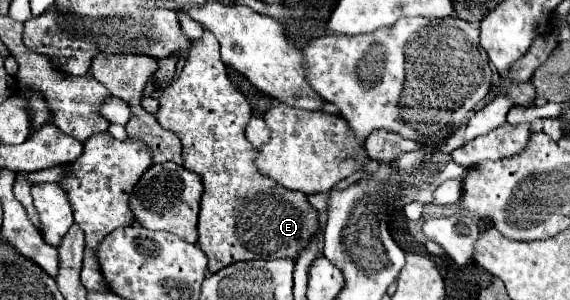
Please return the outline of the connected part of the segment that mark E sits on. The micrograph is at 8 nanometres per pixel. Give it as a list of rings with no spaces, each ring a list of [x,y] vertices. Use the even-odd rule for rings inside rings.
[[[204,29],[202,37],[190,43],[190,49],[184,57],[186,63],[180,77],[176,79],[176,83],[168,85],[168,89],[160,97],[158,123],[178,135],[178,139],[182,141],[184,167],[202,177],[204,193],[198,219],[198,247],[208,257],[208,271],[216,273],[222,267],[244,259],[296,259],[304,243],[314,235],[318,227],[318,211],[310,207],[304,193],[282,189],[282,185],[264,177],[256,169],[254,157],[258,155],[258,151],[244,137],[244,129],[252,111],[246,97],[228,79],[226,67],[220,59],[220,45],[214,39],[214,33]]]

